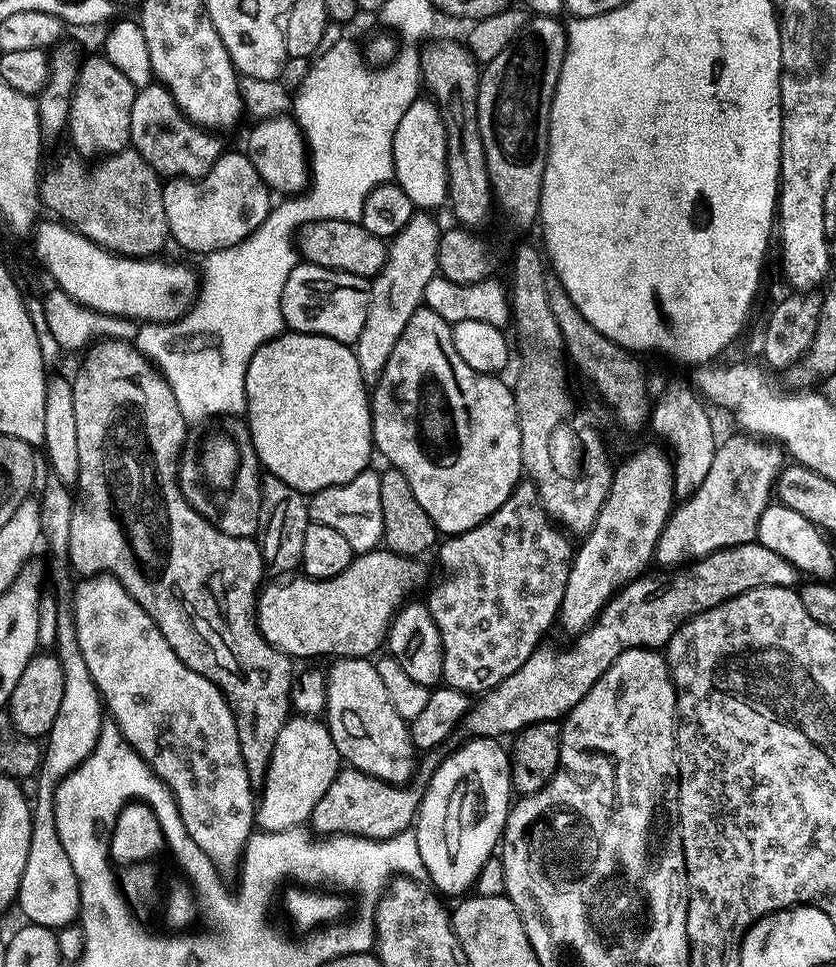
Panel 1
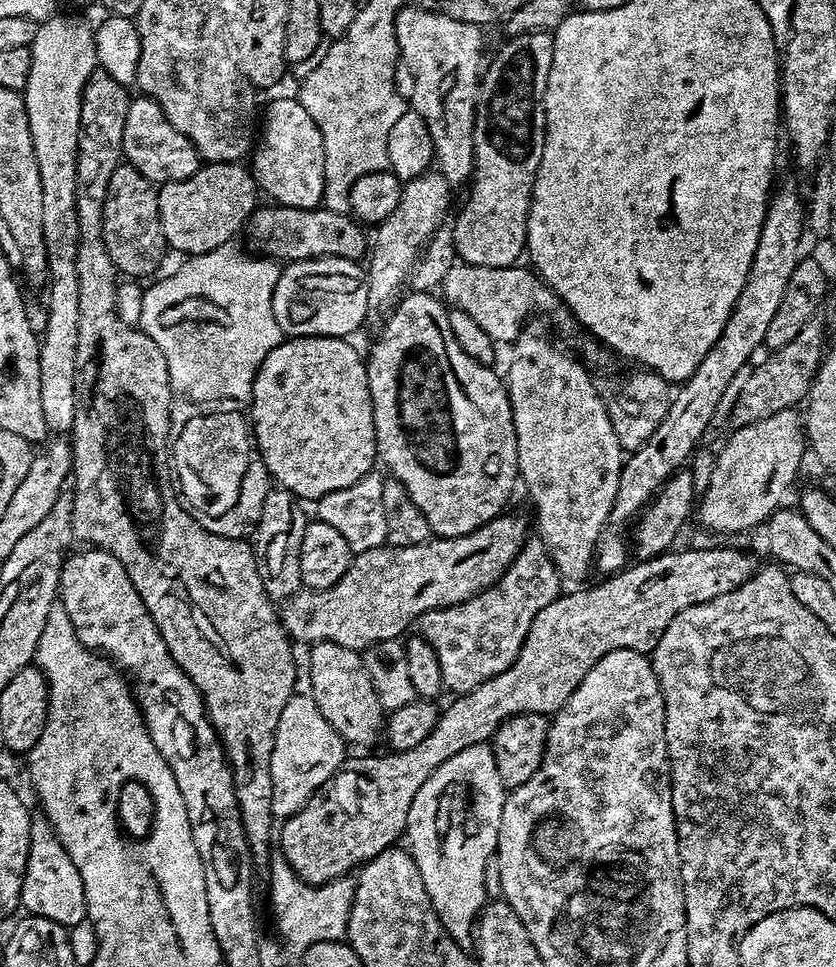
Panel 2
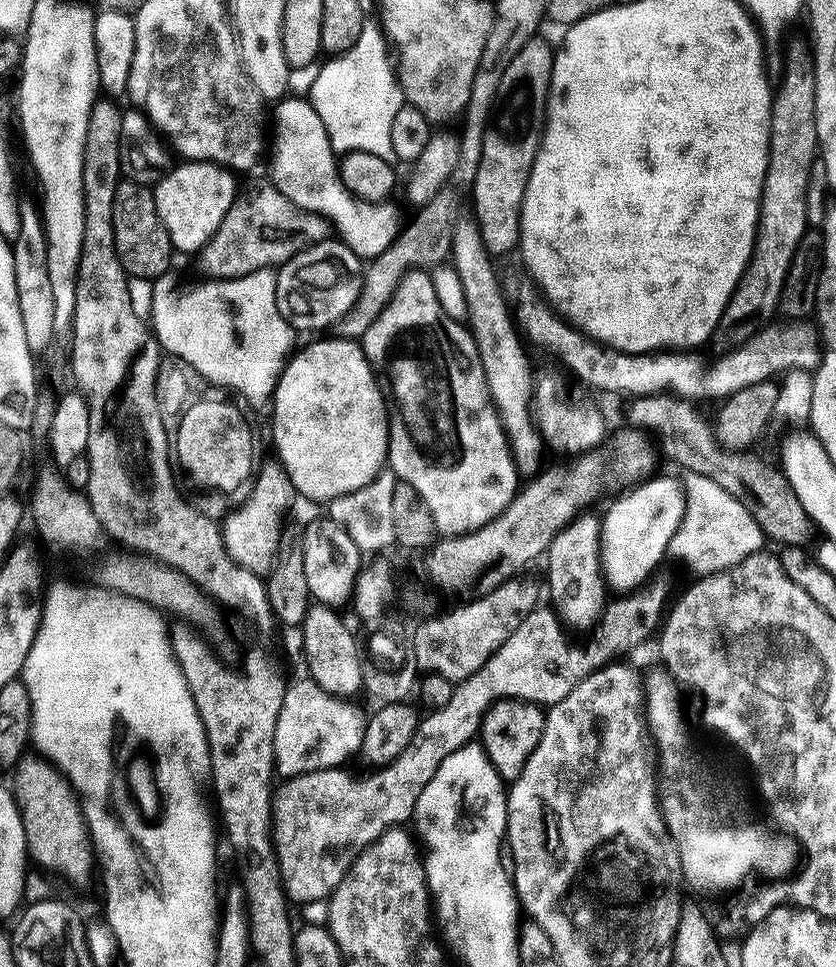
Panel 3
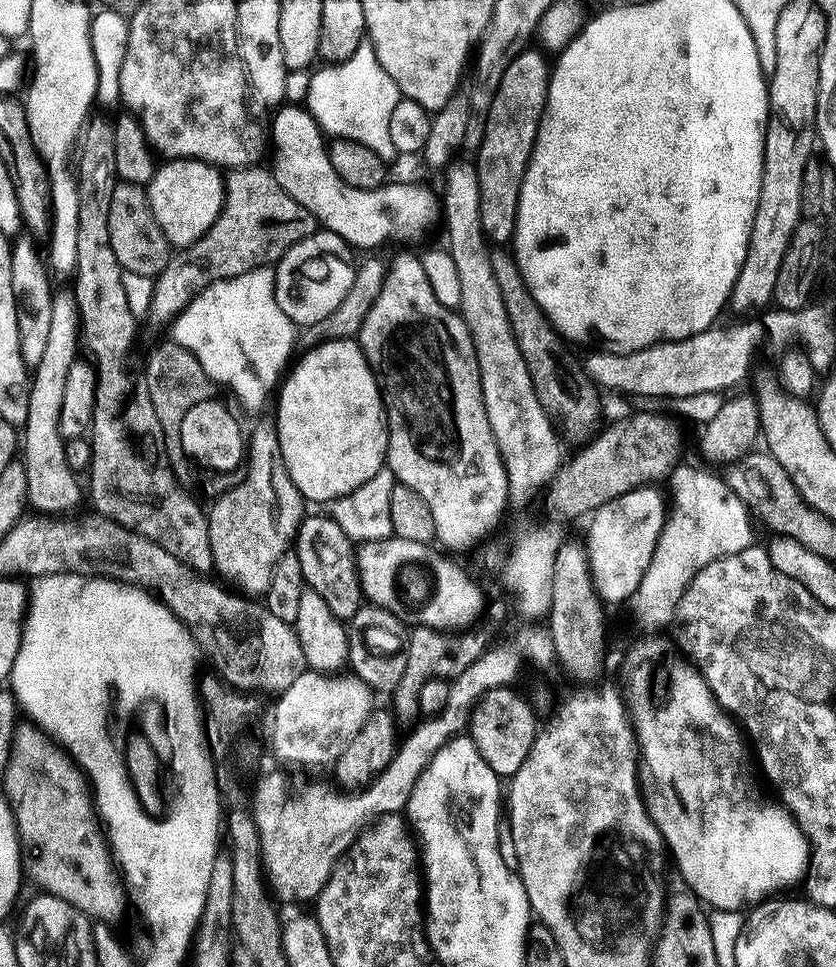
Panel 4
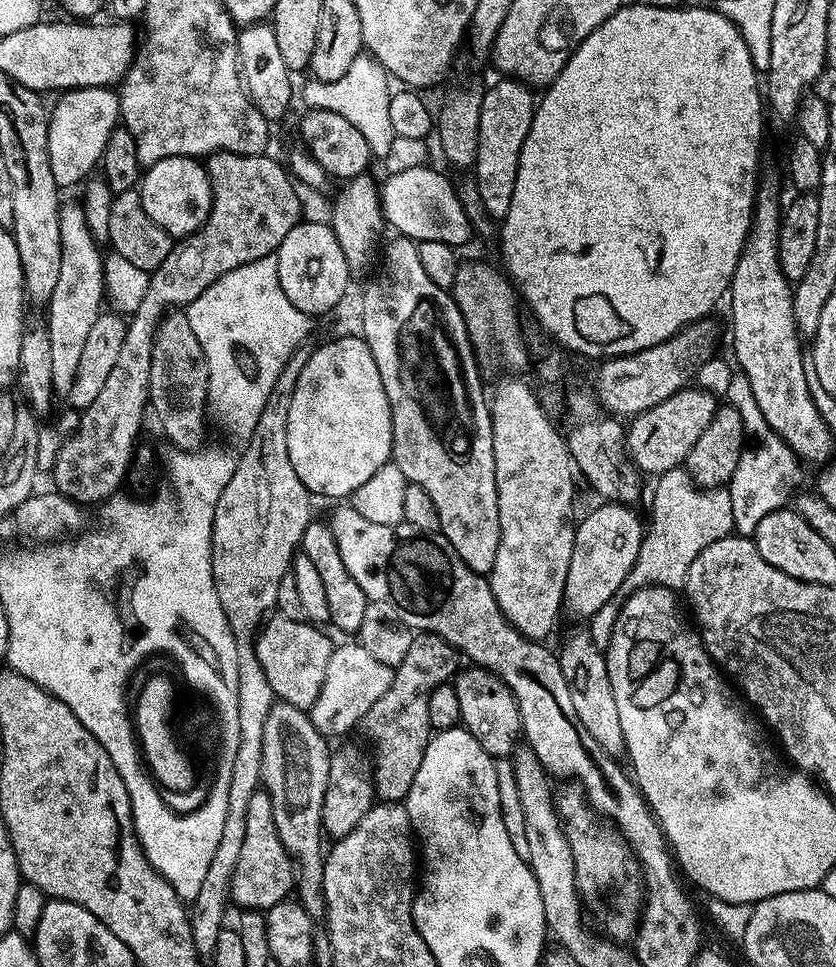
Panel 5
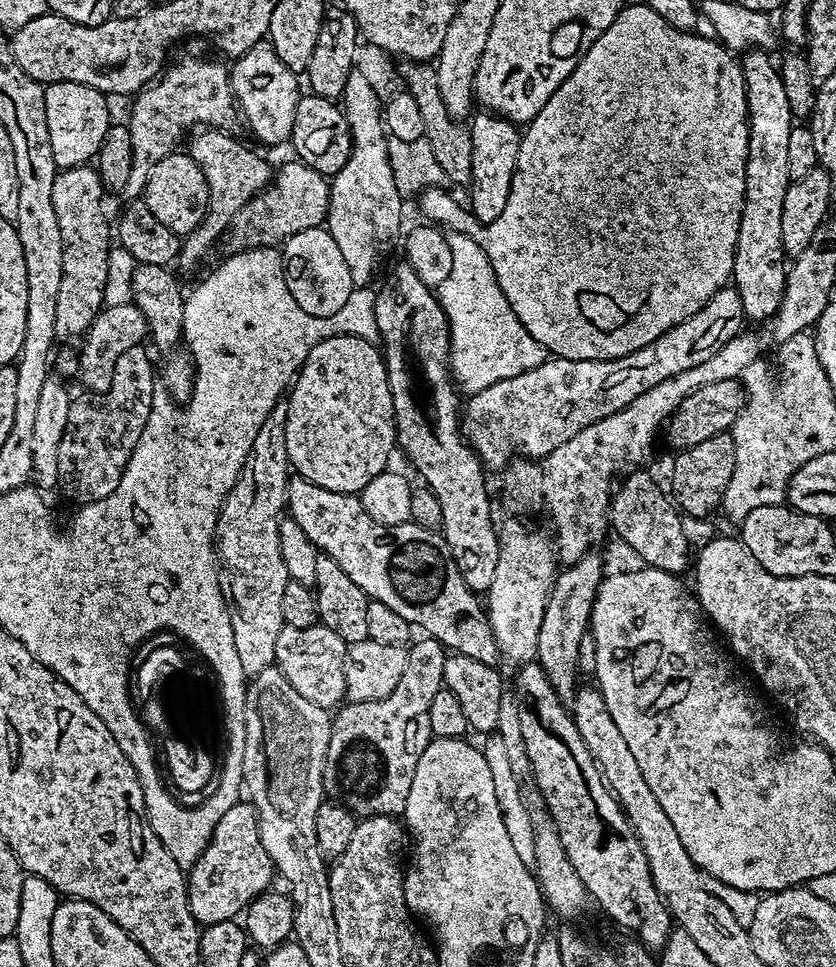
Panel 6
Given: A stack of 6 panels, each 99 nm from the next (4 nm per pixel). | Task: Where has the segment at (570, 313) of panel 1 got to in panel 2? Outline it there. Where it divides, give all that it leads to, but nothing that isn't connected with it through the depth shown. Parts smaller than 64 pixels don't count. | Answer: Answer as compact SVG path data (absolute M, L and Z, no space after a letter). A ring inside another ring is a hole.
M637 369L622 382L614 376L599 377L596 380L596 389L599 397L606 406L611 425L614 426L615 436L620 447L626 452L633 452L639 445L648 440L652 426L665 420L673 398L669 381L651 370Z

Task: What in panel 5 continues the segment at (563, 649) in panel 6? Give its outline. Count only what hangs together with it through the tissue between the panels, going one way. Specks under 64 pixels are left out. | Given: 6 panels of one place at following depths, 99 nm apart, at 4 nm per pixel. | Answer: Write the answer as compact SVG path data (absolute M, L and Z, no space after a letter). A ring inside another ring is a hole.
M604 502L598 506L575 527L572 558L563 590L563 613L582 620L591 619L602 606L615 599L614 594L621 586L623 588L637 560L644 535L644 524L631 507L615 502Z

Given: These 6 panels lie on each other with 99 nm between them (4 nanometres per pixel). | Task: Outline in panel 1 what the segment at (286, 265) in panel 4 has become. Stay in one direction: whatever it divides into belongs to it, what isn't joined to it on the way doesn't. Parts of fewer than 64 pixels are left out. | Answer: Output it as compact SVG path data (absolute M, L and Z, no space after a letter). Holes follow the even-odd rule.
M307 262L297 263L296 269L286 278L286 286L282 290L282 314L285 325L293 332L309 332L315 336L329 336L343 344L355 345L358 334L362 334L362 326L366 326L369 291L369 281L363 276L346 274L338 270L314 266Z

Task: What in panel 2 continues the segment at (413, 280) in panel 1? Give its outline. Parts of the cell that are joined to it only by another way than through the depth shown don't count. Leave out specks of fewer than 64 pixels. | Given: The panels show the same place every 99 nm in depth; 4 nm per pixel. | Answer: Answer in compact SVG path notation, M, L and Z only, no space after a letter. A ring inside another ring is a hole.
M429 170L420 176L415 176L401 187L397 209L394 210L394 214L390 214L390 218L383 220L375 229L376 236L374 232L374 239L370 244L372 261L369 262L368 268L366 264L366 275L368 303L373 309L384 307L387 309L393 303L392 296L401 295L400 283L407 278L407 272L415 264L417 267L422 253L428 246L428 241L445 223L448 192L450 186L438 170Z

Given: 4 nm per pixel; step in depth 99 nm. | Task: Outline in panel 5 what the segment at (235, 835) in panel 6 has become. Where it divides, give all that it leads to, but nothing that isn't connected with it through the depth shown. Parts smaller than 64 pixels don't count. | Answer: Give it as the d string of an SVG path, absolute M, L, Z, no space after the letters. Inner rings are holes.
M258 790L246 806L246 836L242 842L238 864L234 866L230 900L240 910L266 910L289 899L294 888L294 865L291 856L280 845L274 826L274 810L267 792Z

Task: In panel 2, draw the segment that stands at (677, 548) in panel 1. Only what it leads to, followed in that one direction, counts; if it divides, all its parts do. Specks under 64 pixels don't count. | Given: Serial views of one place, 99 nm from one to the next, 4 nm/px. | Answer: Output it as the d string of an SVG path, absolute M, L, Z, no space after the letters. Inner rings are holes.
M787 408L786 410L778 410L778 414L770 414L770 418L762 418L762 422L754 422L747 424L741 428L736 428L733 431L733 436L729 438L724 444L724 449L716 456L716 465L712 468L712 473L708 476L708 489L704 492L704 501L699 501L698 512L700 508L700 520L709 528L710 531L718 532L748 532L751 528L756 528L765 523L768 517L773 512L781 507L784 495L788 492L788 487L796 480L796 471L800 468L800 463L804 460L804 448L806 452L806 435L805 435L805 421L802 419L801 413L796 408Z

